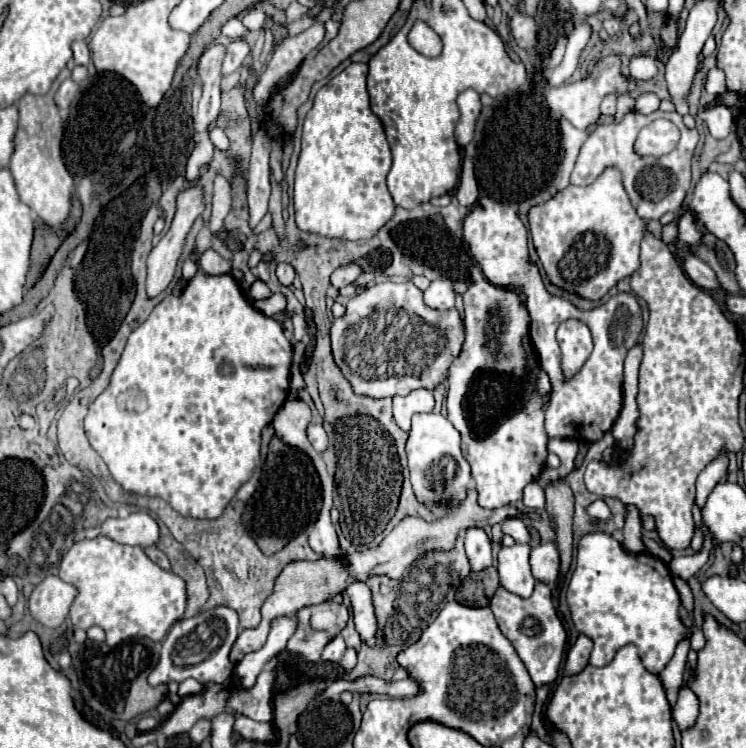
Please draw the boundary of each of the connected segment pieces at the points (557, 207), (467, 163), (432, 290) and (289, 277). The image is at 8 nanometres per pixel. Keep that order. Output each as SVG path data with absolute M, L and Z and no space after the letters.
M608 168L590 186L566 186L564 190L552 194L546 202L532 206L528 210L528 224L532 228L534 248L538 252L538 258L542 262L542 268L550 284L580 298L592 302L600 300L604 294L608 294L610 288L614 288L622 278L634 274L636 268L640 266L638 252L640 252L642 232L646 230L646 226L644 220L632 208L626 190L620 184L618 170Z
M466 158L462 164L462 176L456 190L456 198L466 208L472 208L478 200L478 182L474 176L474 162L470 158Z
M446 278L432 282L428 286L428 290L424 292L424 304L434 310L442 310L442 312L454 308L454 298L456 298L456 294L452 292L452 286Z
M278 262L278 266L276 266L276 276L278 276L278 280L280 280L282 286L290 286L292 280L294 280L294 268L292 268L292 264L288 264L288 262Z

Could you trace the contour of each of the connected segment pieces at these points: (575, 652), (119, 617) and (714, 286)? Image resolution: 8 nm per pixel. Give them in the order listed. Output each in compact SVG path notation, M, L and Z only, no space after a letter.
M580 634L578 640L576 640L576 644L568 652L566 672L568 674L578 674L588 664L590 652L592 652L592 640L586 634Z
M110 538L74 542L60 562L60 578L78 588L70 610L72 624L82 630L100 626L106 632L108 646L116 646L130 636L164 640L170 626L182 618L186 608L182 578L156 566L144 554L144 548L124 546Z
M692 254L684 260L684 272L688 274L688 278L696 286L700 286L704 290L720 290L720 292L724 292L718 278L716 278L716 274L714 274L714 270L706 262L702 262L700 258L696 258Z

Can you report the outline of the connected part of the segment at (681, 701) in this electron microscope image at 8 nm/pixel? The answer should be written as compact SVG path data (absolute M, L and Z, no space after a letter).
M684 686L678 692L678 702L676 702L676 710L672 712L674 720L678 722L678 728L684 730L688 726L694 724L698 714L698 698L692 694L692 690L688 686Z

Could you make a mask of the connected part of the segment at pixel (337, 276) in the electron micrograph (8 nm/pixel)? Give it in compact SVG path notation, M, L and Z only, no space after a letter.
M356 264L340 266L340 268L336 268L336 270L332 272L332 286L334 286L334 288L348 286L348 284L352 284L360 274L362 274L362 270L360 270Z

